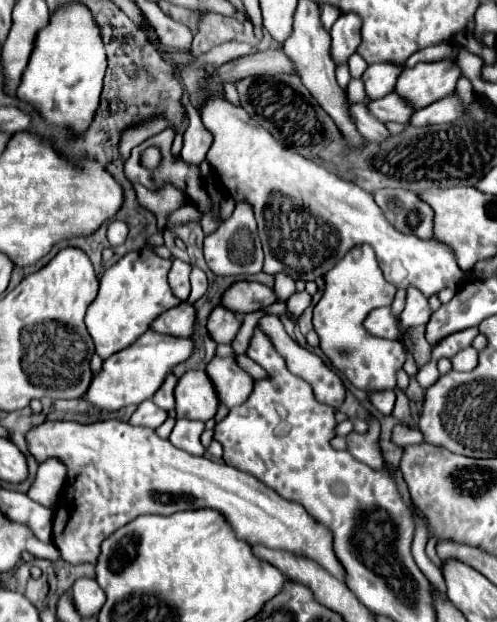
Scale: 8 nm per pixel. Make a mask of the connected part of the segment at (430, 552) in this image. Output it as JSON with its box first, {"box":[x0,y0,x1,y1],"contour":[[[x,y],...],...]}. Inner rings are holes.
{"box":[426,533,443,568],"contour":[[[429,533],[427,545],[426,545],[426,553],[436,566],[442,568],[443,563],[437,555],[436,544],[437,544],[437,538],[434,535],[431,535],[431,533]]]}

